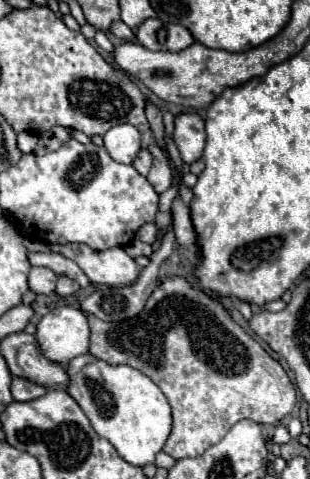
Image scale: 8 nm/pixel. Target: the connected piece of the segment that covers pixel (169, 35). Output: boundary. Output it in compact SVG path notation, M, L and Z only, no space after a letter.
M147 19L139 25L137 41L151 51L183 51L195 39L193 35L177 23L163 23L161 19Z

